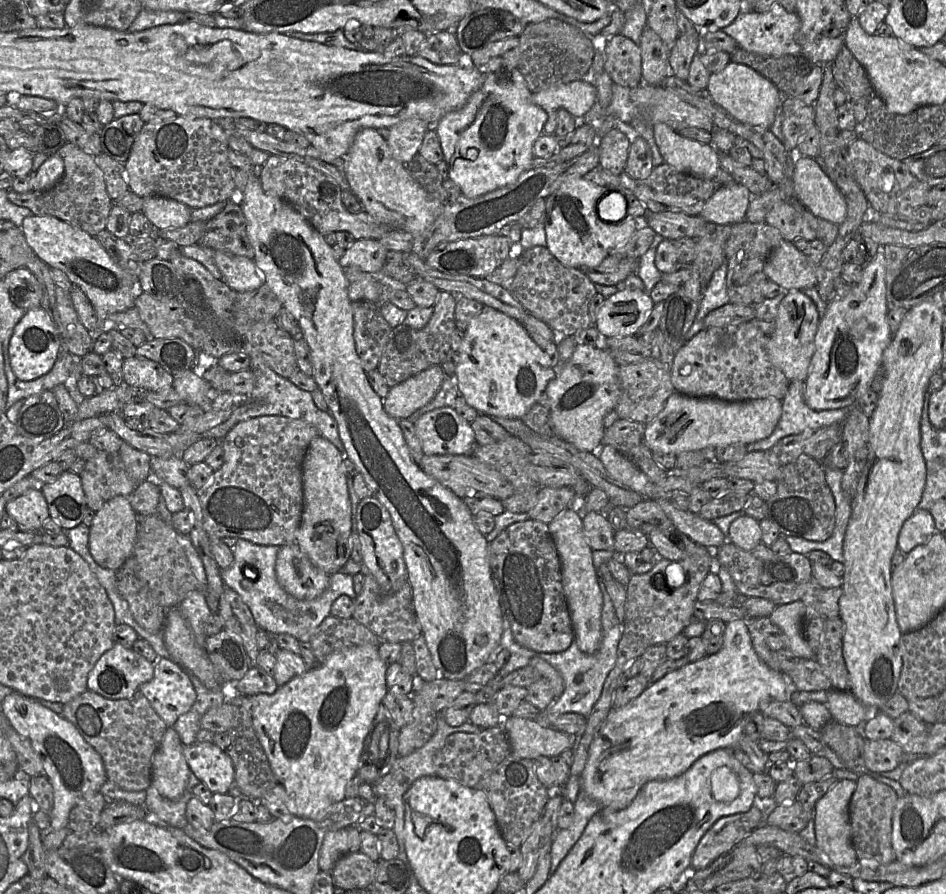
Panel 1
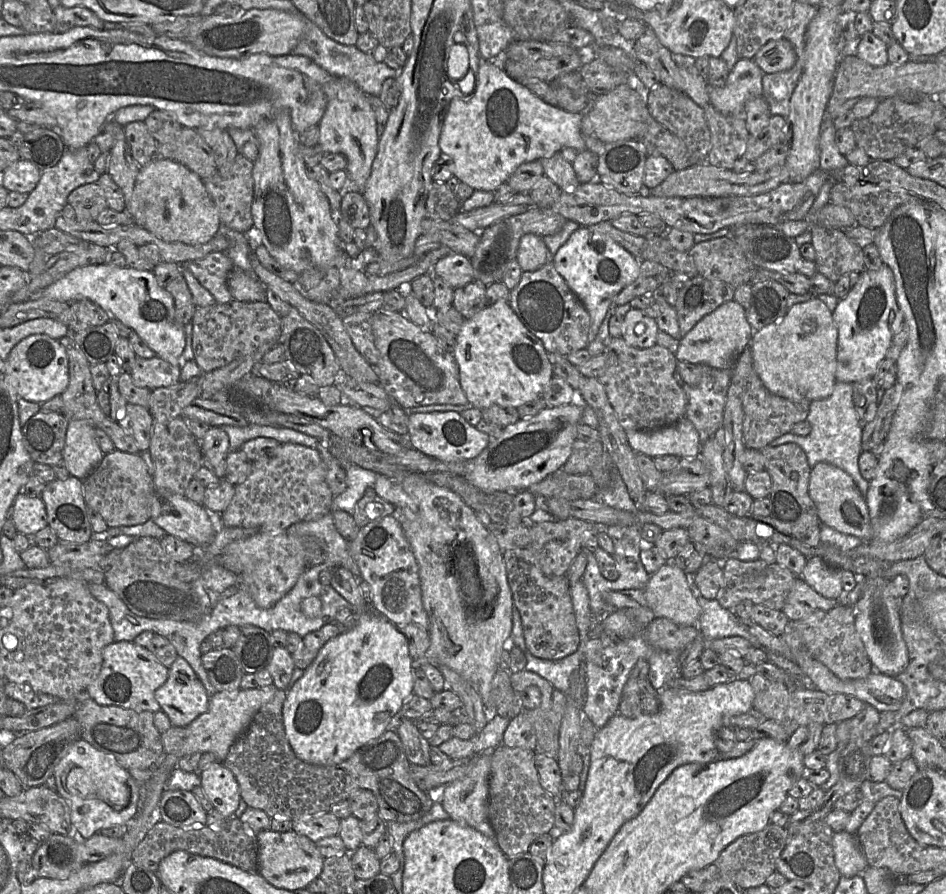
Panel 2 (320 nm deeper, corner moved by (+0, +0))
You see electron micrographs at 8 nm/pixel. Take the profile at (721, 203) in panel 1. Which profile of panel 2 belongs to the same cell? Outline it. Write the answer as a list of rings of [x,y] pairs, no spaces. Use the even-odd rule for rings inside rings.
[[[585,226],[575,230],[558,249],[553,264],[589,313],[591,320],[589,342],[596,339],[599,327],[615,297],[624,287],[636,280],[640,270],[640,259],[608,235]]]

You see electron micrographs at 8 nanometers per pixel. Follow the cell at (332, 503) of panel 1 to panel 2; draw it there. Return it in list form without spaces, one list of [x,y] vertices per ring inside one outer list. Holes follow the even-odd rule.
[[[336,567],[330,585],[353,606],[353,613],[359,616],[358,625],[325,643],[304,675],[287,690],[282,708],[284,729],[293,752],[302,761],[319,766],[339,764],[385,731],[396,731],[401,721],[399,710],[413,695],[414,683],[413,660],[405,636],[369,607],[353,574],[345,567]]]

